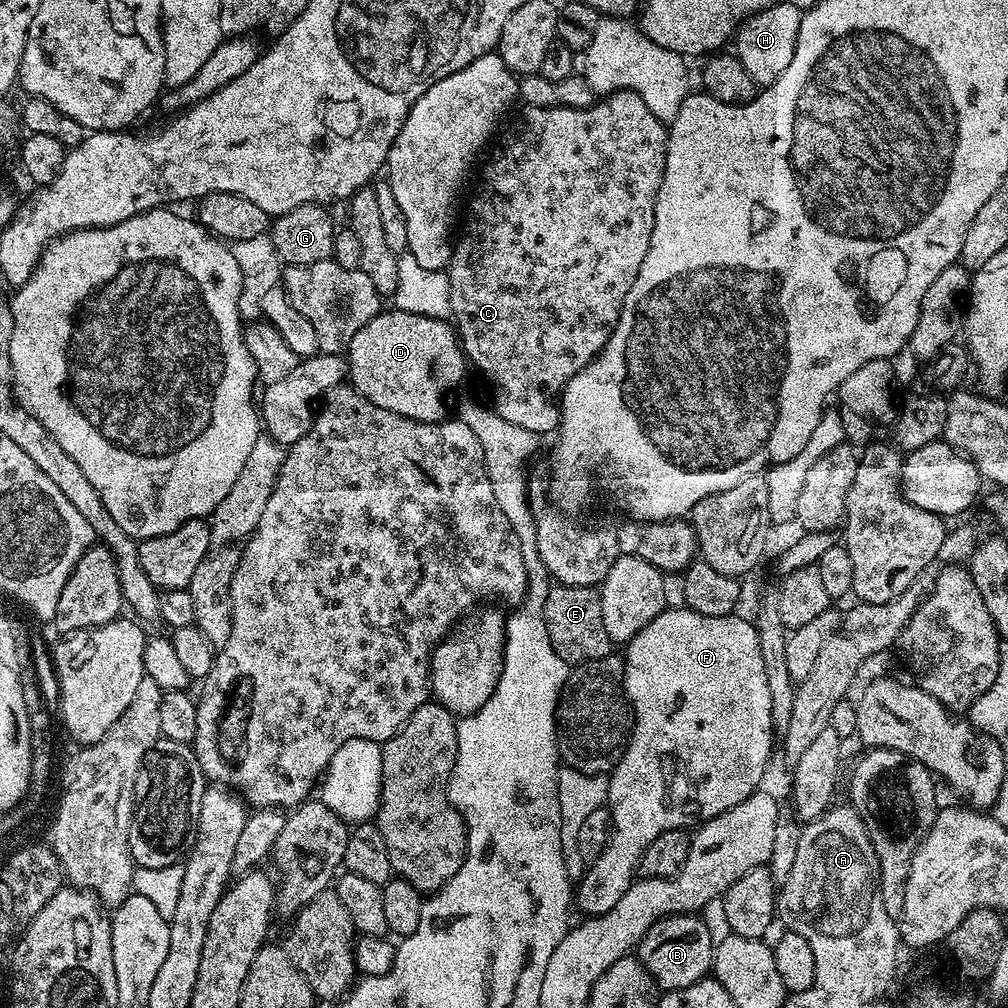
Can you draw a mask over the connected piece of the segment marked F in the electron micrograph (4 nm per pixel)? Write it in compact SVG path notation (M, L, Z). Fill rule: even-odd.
M668 606L665 608L664 612L658 614L652 622L646 626L642 626L642 630L638 630L634 634L632 640L630 640L622 652L622 659L624 661L624 679L622 681L622 691L625 696L628 697L628 702L632 706L632 715L634 717L632 721L632 734L628 737L628 749L624 751L624 757L616 764L616 767L612 769L608 779L608 801L606 807L612 814L612 831L608 838L607 846L602 850L602 854L596 860L591 861L585 867L584 874L574 888L574 904L578 909L581 908L584 911L583 915L585 917L590 916L601 916L606 914L606 910L612 909L618 901L622 898L622 894L626 894L626 890L630 890L632 881L637 875L638 869L640 867L640 859L642 854L646 850L646 846L650 846L650 842L654 842L654 838L658 838L658 834L662 834L666 830L674 830L675 828L683 828L685 830L691 829L693 826L699 826L706 820L713 820L716 816L721 816L726 810L730 810L734 806L738 806L738 802L746 802L746 798L750 798L758 789L761 787L760 784L764 780L764 771L768 768L768 759L772 756L772 740L774 741L774 733L771 724L771 702L770 702L770 691L766 682L766 671L765 663L762 662L762 653L759 650L759 634L756 632L755 623L751 619L743 620L740 614L733 614L731 616L711 616L710 614L698 614L694 610L690 610L687 606L679 606L680 608L673 608L673 606Z

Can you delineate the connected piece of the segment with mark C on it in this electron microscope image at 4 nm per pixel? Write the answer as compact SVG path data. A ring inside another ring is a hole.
M622 88L618 92L609 92L603 98L597 99L588 108L539 108L538 106L527 106L523 109L524 113L517 118L512 124L512 129L504 136L504 141L500 144L500 153L489 162L484 168L484 173L480 176L480 185L476 188L476 193L472 196L472 205L468 208L468 221L464 224L464 233L459 233L458 239L455 241L452 257L446 269L448 273L448 281L450 282L450 302L452 303L451 319L454 321L454 327L460 337L461 345L469 365L472 364L478 371L484 375L486 383L492 387L491 403L496 409L496 413L502 418L506 418L508 422L514 422L514 426L522 426L522 430L530 430L537 434L545 434L544 432L555 433L560 427L560 397L566 385L570 382L570 378L574 378L574 374L578 374L590 361L593 360L600 351L606 346L606 342L610 338L610 334L614 330L614 326L620 317L620 308L624 305L626 294L630 290L630 286L634 286L634 278L638 278L638 270L642 266L642 258L646 258L646 250L650 250L650 238L654 230L654 218L656 217L656 199L658 198L658 190L660 183L664 177L664 163L666 162L666 154L668 153L668 128L665 121L659 115L652 113L651 103L648 100L638 98L636 92L631 92L628 88Z

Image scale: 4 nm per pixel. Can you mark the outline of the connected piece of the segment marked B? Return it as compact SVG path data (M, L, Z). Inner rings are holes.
M696 914L683 916L663 916L640 939L638 959L650 973L657 989L673 992L686 986L694 986L694 982L705 979L712 972L714 955L714 939L708 924Z

